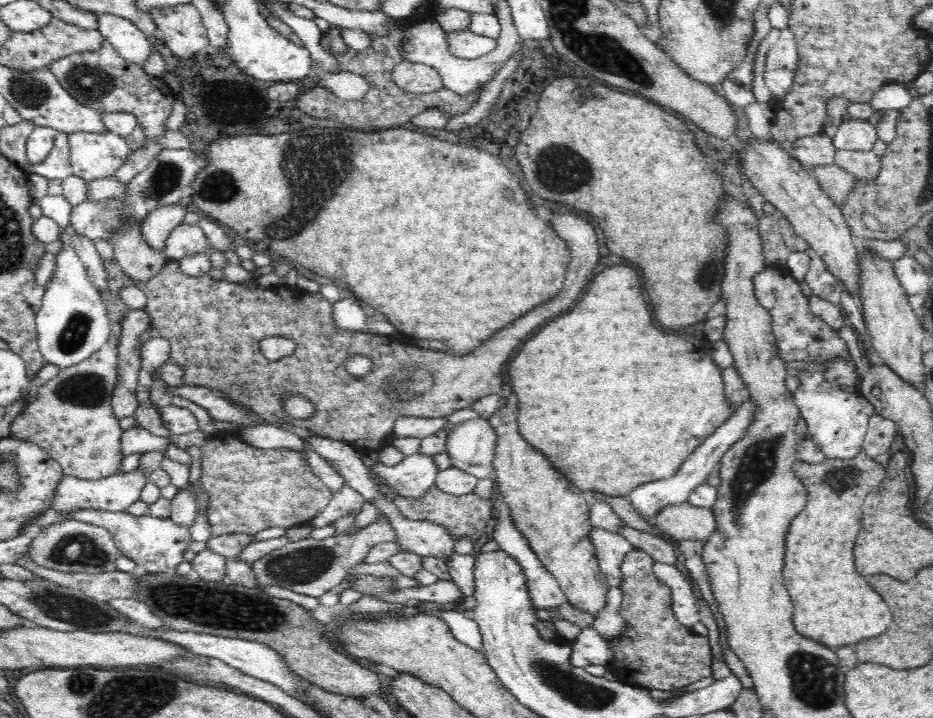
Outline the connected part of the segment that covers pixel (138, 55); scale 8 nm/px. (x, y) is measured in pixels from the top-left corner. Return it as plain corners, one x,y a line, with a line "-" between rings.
102,14
99,16
99,31
124,60
143,66
152,52
146,35
125,18

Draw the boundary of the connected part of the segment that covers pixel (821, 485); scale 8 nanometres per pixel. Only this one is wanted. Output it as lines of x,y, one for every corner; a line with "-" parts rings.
862,450
860,454
848,460
826,458
820,464
808,464
796,460
793,471
808,491
808,504
804,512
794,518
788,530
788,536
786,536
784,584
794,602
794,626
796,626
797,633
804,638
822,642
824,646
832,649
856,644
860,640
882,634
891,625
893,614
890,614
880,594
874,592
868,586
868,582
856,572
852,550
856,544
856,536
860,532
864,498
875,485
879,485
880,481
884,480
886,469
874,459
868,458

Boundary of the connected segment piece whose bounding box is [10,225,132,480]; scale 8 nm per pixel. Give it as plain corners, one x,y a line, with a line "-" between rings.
72,225
67,227
66,232
86,268
86,275
99,289
110,317
112,334
108,342
92,354
91,358
61,369
56,377
42,382
36,400
25,406
10,424
10,437
36,443
58,462
63,468
63,474
84,480
96,480
118,473
124,458
121,453
123,430
114,416
111,400
118,376
117,340
120,338
121,320
132,309
126,306
121,298
110,295
106,268
94,242
76,235

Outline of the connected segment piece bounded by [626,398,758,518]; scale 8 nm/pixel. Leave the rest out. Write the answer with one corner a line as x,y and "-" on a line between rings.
746,400
744,404
740,404
734,411
734,414
724,424
721,424
680,466
680,470
670,476
670,478
664,478
662,480
656,480
656,482
647,482
643,485
636,486
634,490
631,490
626,498
628,498
631,507
642,518
655,518
656,514
670,504
680,504
689,501
692,491
701,484
705,483
706,478
712,472
712,469
718,466
723,454
731,448
731,446
738,442
745,433
745,430
750,426
753,416
758,413
755,410
755,404
753,400

